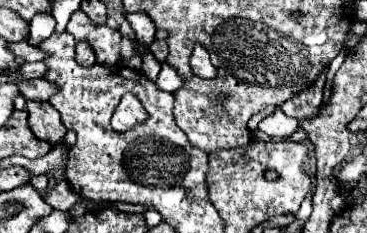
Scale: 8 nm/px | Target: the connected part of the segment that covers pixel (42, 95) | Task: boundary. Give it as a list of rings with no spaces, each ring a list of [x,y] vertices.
[[[37,78],[31,82],[17,82],[17,88],[25,100],[33,100],[33,102],[49,102],[51,96],[59,92],[57,84],[49,82],[47,78]]]

